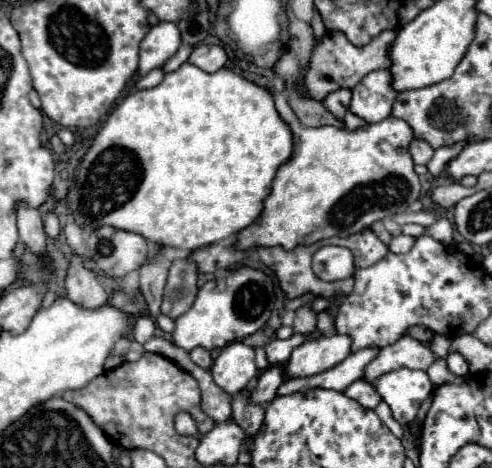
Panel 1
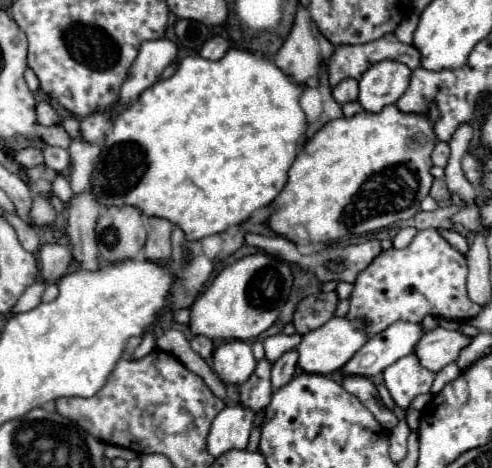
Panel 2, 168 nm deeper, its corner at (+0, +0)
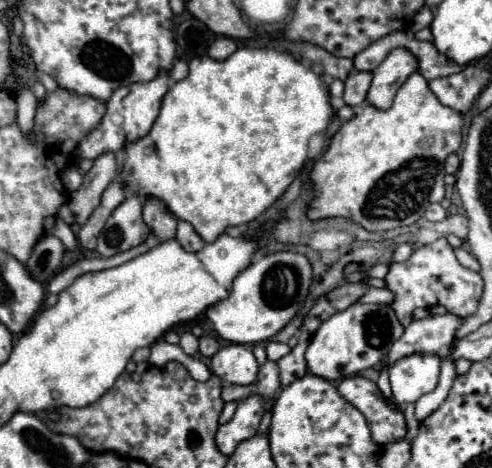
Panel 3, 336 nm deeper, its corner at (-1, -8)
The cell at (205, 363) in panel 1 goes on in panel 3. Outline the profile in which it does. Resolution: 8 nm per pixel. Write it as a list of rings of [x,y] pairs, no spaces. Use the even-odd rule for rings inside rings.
[[[203,336],[199,338],[199,352],[203,356],[213,356],[219,350],[219,342],[213,336]]]

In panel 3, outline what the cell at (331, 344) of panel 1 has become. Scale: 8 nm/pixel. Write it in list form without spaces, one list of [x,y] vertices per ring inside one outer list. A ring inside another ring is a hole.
[[[361,304],[335,312],[329,320],[325,320],[319,330],[313,334],[313,340],[307,348],[307,366],[309,372],[321,376],[325,380],[341,380],[361,370],[373,368],[389,356],[389,346],[403,336],[403,324],[397,320],[393,308],[389,304]]]

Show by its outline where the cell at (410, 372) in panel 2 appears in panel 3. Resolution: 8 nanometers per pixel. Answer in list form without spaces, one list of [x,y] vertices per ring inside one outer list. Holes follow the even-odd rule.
[[[411,354],[389,368],[393,400],[397,404],[417,402],[423,394],[435,390],[441,358],[437,354]]]

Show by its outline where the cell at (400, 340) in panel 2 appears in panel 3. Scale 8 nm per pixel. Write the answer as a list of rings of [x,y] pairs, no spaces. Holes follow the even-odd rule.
[[[453,312],[411,322],[405,328],[405,334],[391,344],[387,362],[391,364],[409,354],[437,354],[445,350],[453,342],[461,322],[463,318],[455,316]]]

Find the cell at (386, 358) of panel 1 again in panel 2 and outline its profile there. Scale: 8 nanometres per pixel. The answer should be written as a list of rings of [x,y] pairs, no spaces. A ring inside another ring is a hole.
[[[438,326],[436,330],[422,336],[414,348],[414,354],[424,368],[430,368],[430,372],[440,372],[446,364],[458,358],[460,348],[464,348],[468,342],[470,338],[462,336],[460,332]]]

